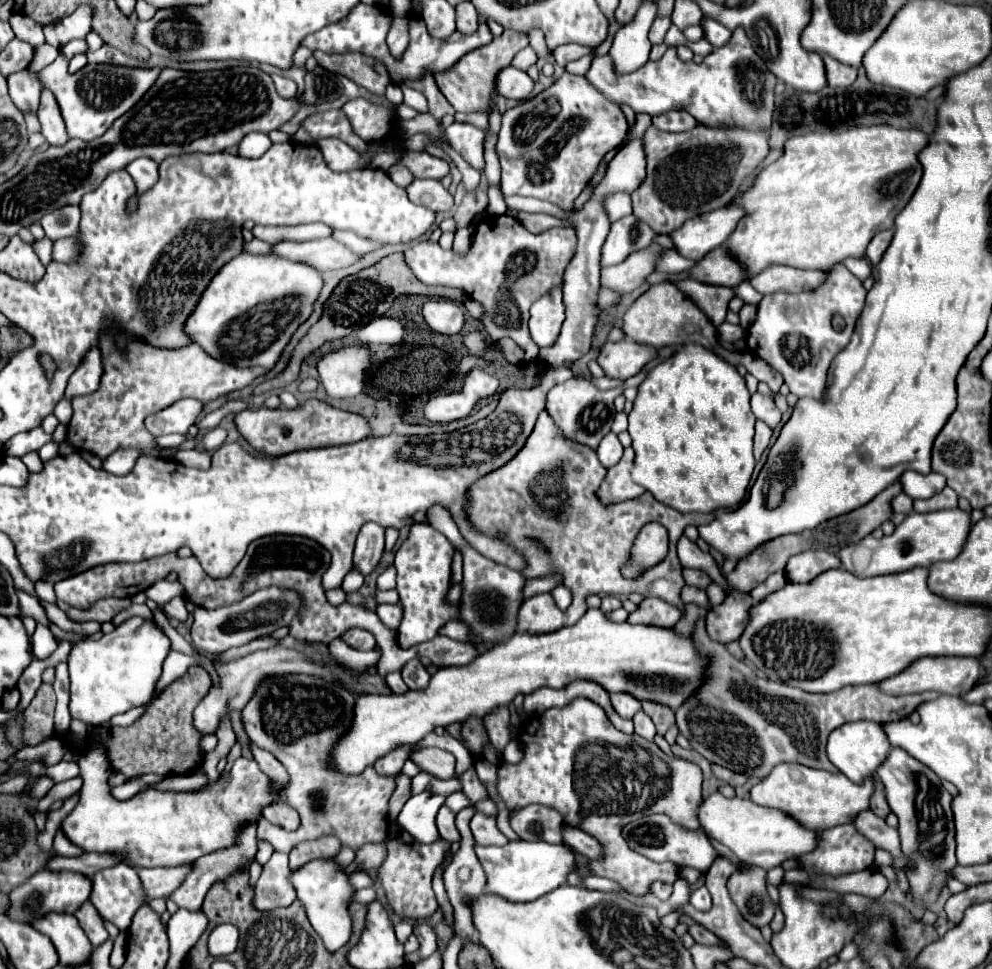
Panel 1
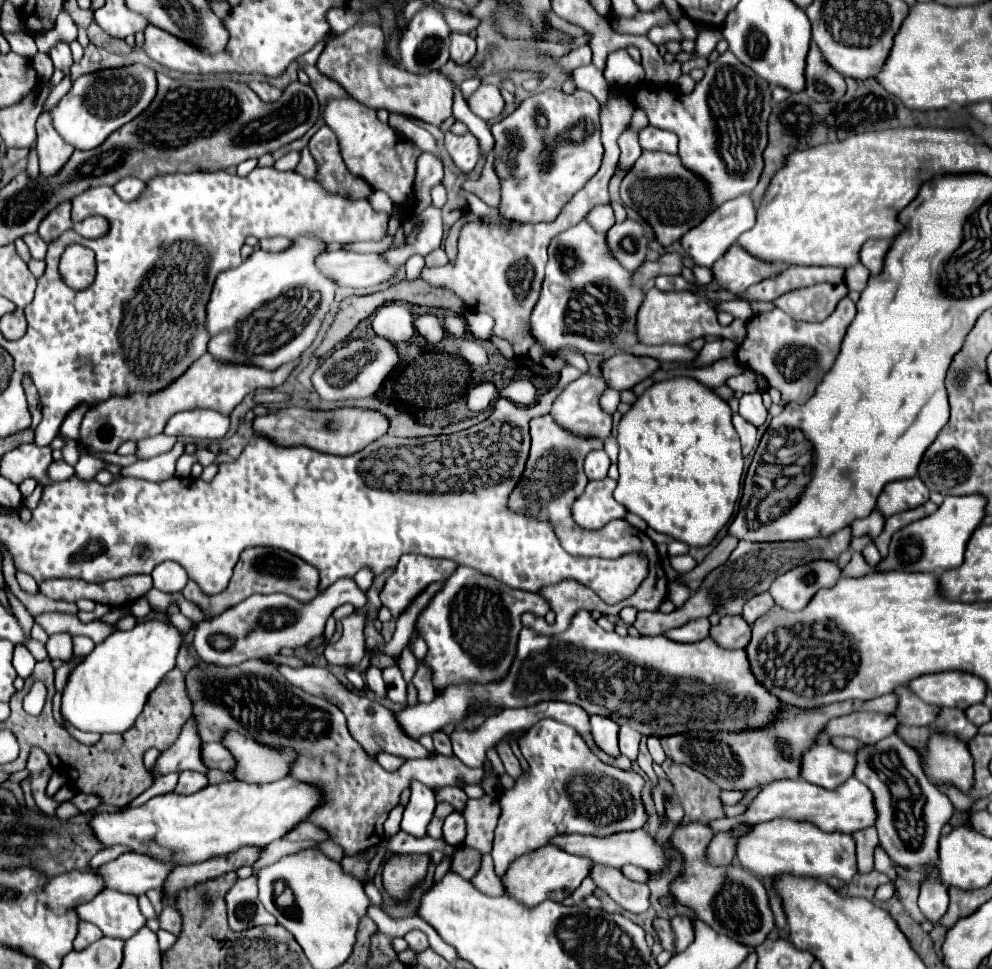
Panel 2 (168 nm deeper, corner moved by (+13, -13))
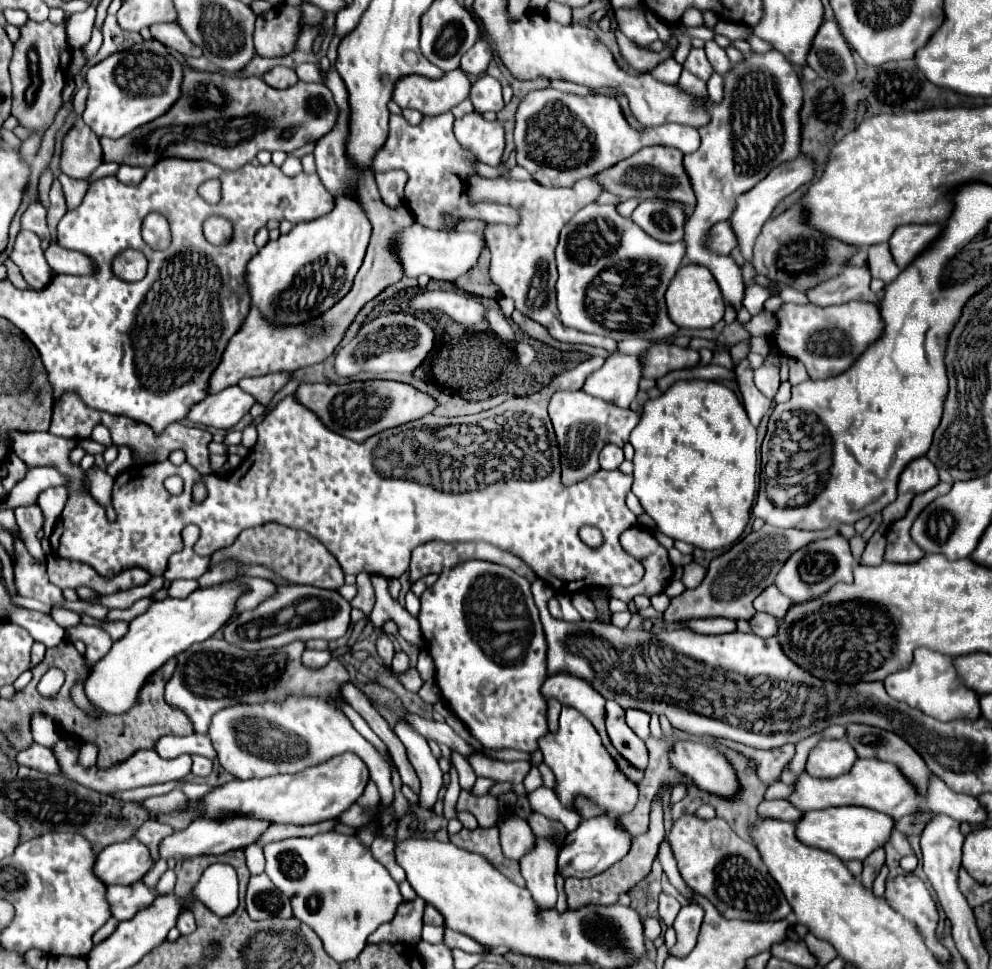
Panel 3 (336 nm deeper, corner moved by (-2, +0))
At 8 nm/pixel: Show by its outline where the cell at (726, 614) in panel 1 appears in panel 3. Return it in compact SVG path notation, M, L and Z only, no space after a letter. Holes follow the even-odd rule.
M758 613L756 617L752 617L750 621L750 627L752 631L758 635L758 637L774 637L778 635L778 627L780 627L780 621L772 615L764 615L764 613Z

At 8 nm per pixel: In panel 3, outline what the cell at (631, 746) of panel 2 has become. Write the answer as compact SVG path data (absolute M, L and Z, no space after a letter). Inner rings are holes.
M624 709L626 713L626 725L640 737L646 739L650 735L648 723L650 723L650 715L646 711L636 711L636 709Z

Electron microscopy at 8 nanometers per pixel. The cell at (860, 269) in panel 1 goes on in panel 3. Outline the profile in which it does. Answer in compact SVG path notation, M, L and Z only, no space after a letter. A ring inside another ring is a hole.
M888 243L868 247L868 269L874 279L882 279L886 285L900 275L900 267L894 263Z

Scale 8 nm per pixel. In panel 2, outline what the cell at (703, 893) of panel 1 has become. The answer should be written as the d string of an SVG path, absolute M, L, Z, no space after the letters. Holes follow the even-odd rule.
M675 916L675 918L671 918L671 924L673 924L675 936L677 936L677 952L681 952L695 940L693 916Z

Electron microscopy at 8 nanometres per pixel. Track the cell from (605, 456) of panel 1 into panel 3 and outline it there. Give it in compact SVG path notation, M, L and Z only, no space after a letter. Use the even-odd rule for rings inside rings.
M606 445L600 453L600 467L606 469L606 471L618 469L622 461L624 461L624 453L618 445Z

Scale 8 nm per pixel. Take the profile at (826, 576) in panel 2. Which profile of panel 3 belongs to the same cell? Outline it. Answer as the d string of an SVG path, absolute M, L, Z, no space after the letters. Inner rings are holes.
M834 535L828 539L816 539L790 555L788 563L784 563L784 567L780 569L780 575L776 575L774 585L780 589L782 595L790 597L794 603L804 603L804 601L824 595L840 581L852 583L854 565L856 565L856 561L854 561L854 557L850 553L850 545L844 537Z

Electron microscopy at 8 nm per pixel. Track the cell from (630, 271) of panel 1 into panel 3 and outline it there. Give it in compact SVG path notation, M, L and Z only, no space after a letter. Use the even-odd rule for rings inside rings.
M724 221L724 223L718 223L710 229L708 233L708 247L716 253L722 253L722 255L728 255L732 249L736 249L738 245L738 239L736 239L736 233L732 229L732 223Z

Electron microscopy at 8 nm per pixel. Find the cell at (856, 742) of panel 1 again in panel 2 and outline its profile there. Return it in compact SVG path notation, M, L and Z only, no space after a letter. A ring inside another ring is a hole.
M821 742L815 744L809 752L805 752L801 764L803 780L833 790L853 776L857 760L853 754L839 750L829 742Z

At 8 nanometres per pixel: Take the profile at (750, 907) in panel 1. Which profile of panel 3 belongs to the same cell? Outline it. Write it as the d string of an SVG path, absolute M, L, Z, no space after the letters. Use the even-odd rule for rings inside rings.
M684 815L672 825L668 843L686 885L706 897L726 919L778 921L792 913L782 889L762 863L758 849L750 841L740 839L724 819L700 821L694 815Z

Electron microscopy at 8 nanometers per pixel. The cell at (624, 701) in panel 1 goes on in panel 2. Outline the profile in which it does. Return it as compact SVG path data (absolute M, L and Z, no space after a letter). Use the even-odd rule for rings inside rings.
M591 716L591 732L601 750L609 752L611 756L619 756L617 748L619 726L613 720L609 720L607 716Z

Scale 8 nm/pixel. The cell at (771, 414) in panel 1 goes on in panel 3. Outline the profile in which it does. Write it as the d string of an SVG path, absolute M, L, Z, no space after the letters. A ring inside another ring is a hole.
M764 363L756 369L756 375L754 375L754 383L756 387L768 397L768 399L774 399L778 387L780 387L780 367L774 365L774 363Z

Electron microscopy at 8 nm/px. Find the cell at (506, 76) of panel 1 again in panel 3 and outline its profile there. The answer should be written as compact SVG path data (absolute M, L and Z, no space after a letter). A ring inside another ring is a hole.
M482 75L470 91L470 101L474 105L474 111L486 113L486 111L500 111L504 107L502 101L502 85L488 75Z

